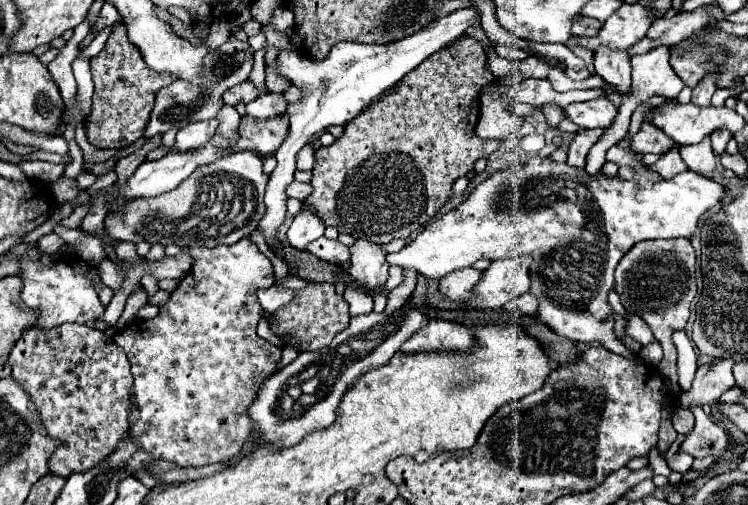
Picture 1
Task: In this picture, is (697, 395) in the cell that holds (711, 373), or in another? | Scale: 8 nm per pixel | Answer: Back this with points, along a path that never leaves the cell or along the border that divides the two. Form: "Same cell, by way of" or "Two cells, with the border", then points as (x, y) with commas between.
Same cell, by way of (703, 384)

